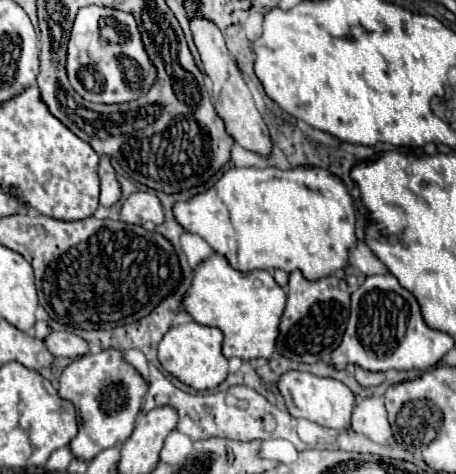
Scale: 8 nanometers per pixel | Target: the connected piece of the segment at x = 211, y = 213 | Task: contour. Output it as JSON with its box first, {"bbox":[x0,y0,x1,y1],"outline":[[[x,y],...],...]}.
{"bbox":[174,167,356,279],"outline":[[[230,167],[204,193],[188,201],[174,203],[174,219],[190,233],[200,235],[218,255],[226,257],[236,271],[282,269],[286,273],[300,269],[308,279],[322,279],[348,265],[348,249],[356,245],[356,209],[348,189],[338,177],[324,169],[294,167],[288,171],[276,167]]]}

